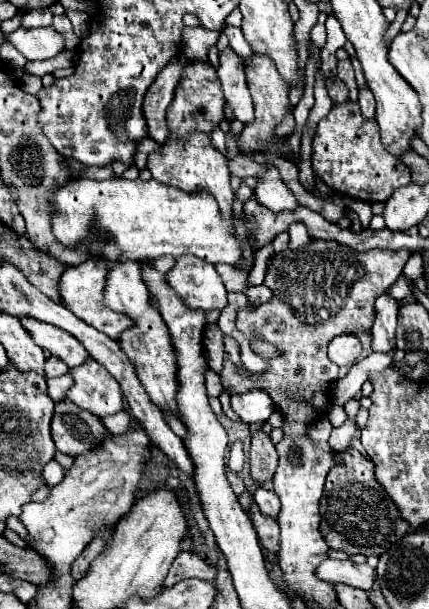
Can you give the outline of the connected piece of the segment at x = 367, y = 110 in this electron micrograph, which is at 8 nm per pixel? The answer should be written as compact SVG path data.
M362 89L360 95L358 95L358 105L360 105L360 111L364 115L364 119L374 119L374 109L376 109L376 103L374 103L374 95L370 89Z

